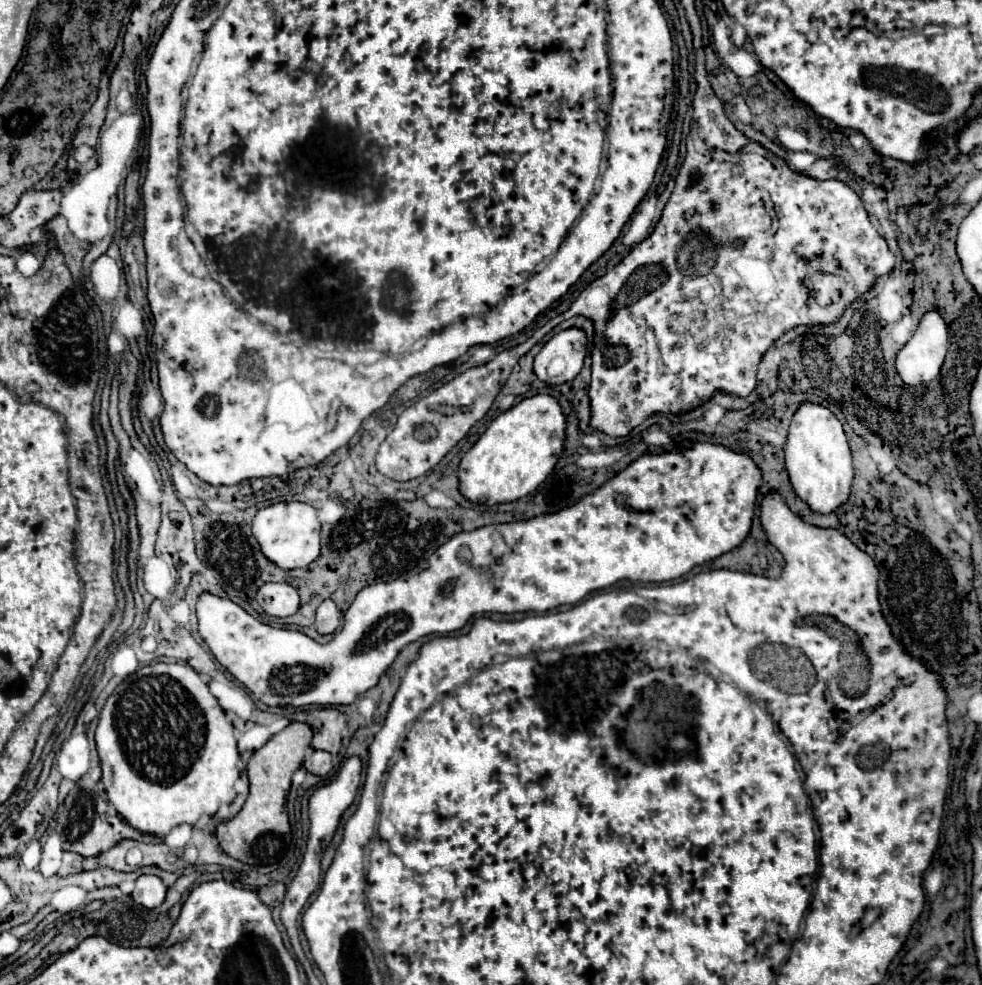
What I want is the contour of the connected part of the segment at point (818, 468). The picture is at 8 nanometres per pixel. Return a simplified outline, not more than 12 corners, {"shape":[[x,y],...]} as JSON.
{"shape":[[804,402],[786,440],[796,494],[828,514],[854,478],[844,428]]}

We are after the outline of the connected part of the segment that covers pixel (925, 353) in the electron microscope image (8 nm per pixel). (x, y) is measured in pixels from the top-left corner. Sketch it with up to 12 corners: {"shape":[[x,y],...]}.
{"shape":[[938,310],[922,316],[896,356],[910,386],[938,376],[948,324]]}

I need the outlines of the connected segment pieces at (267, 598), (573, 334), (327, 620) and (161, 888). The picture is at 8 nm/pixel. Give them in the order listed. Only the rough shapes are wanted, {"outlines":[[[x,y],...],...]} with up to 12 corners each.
{"outlines":[[[284,582],[260,586],[256,600],[268,616],[300,608],[298,590]],[[566,328],[534,360],[548,384],[574,380],[586,358],[586,332]],[[332,600],[316,610],[318,634],[332,634],[340,614]],[[156,874],[136,880],[132,898],[144,908],[164,902],[168,886]]]}

